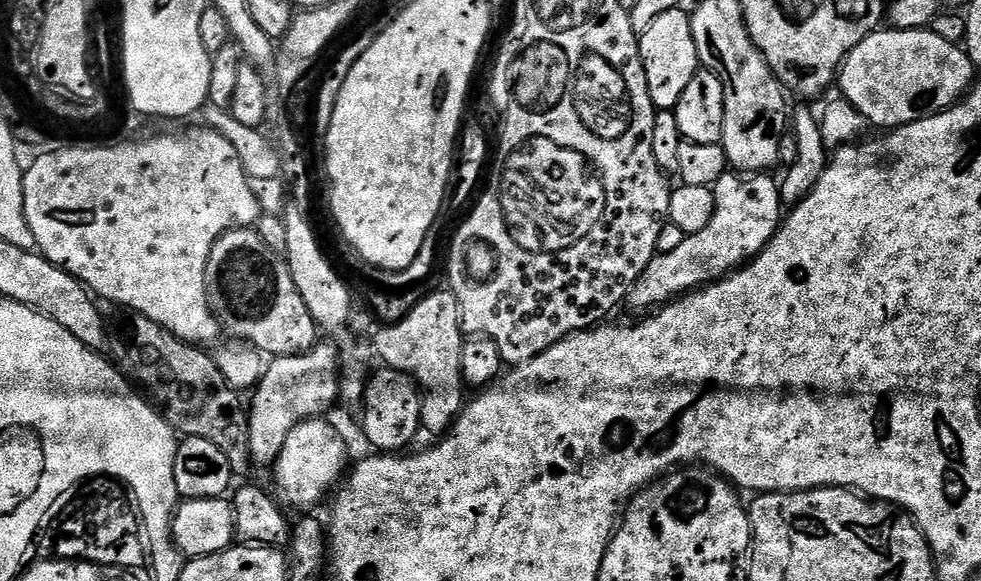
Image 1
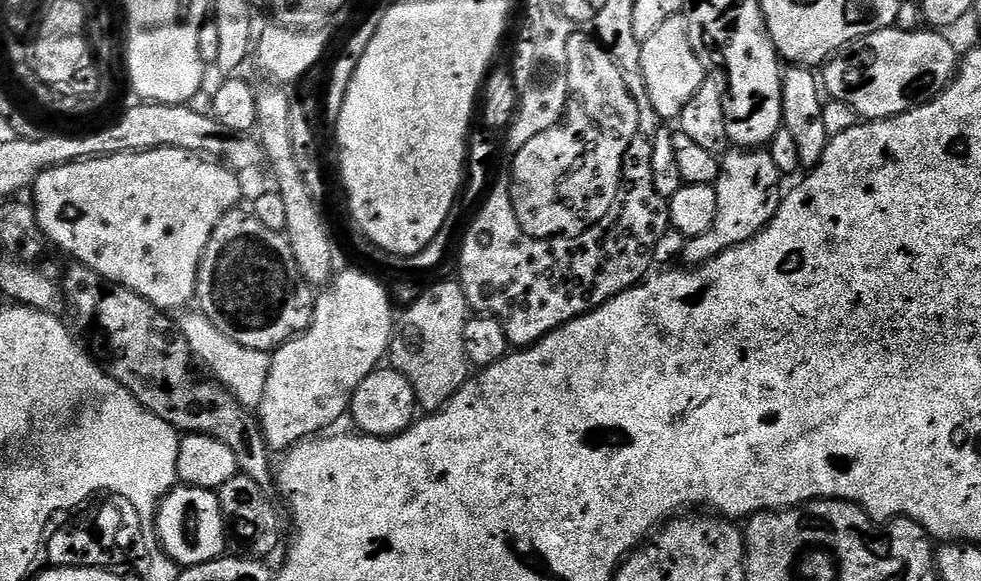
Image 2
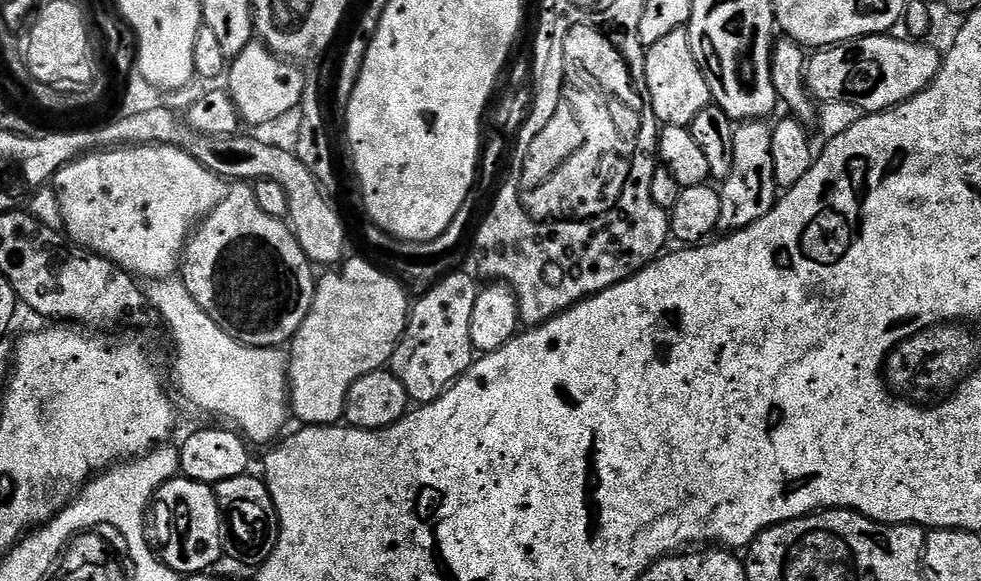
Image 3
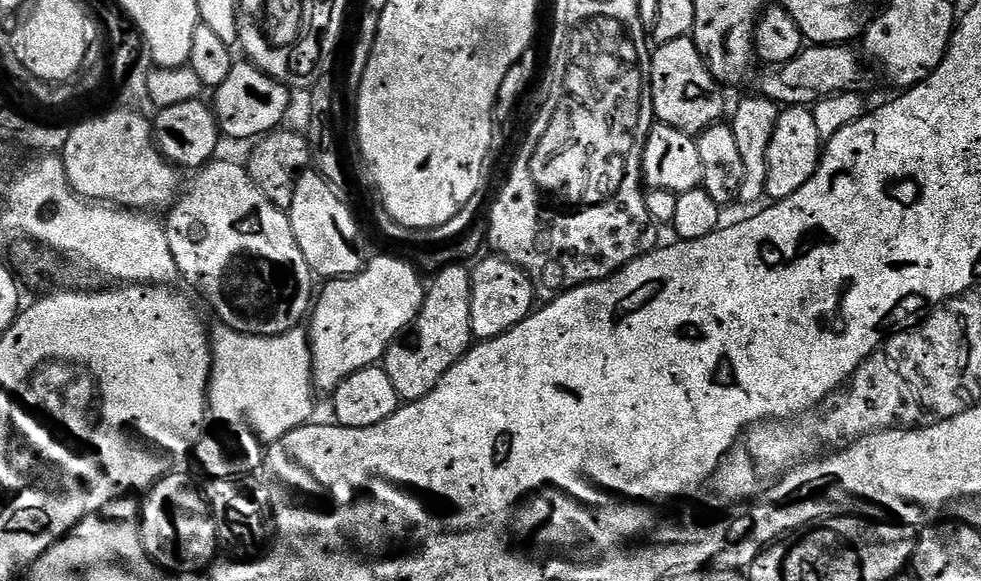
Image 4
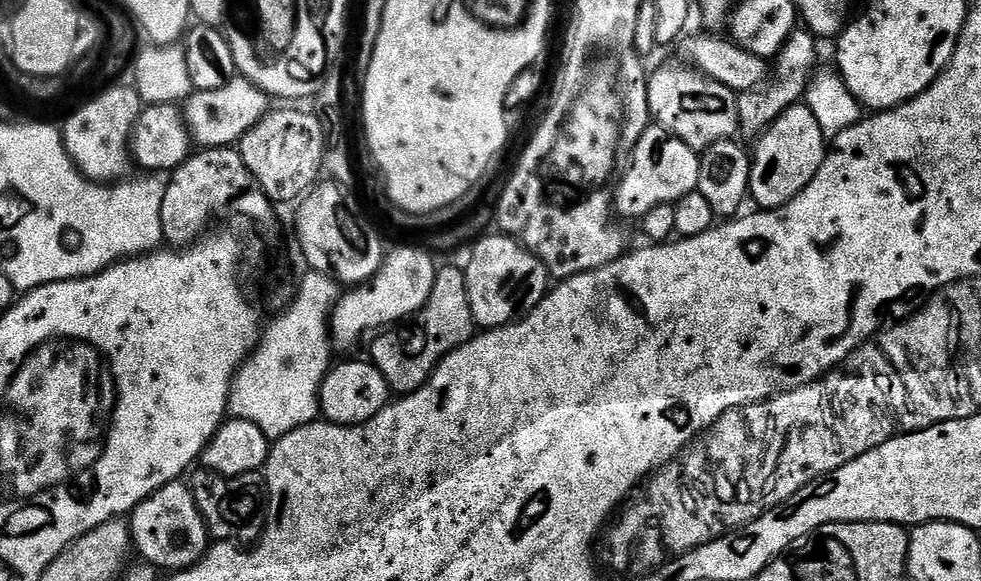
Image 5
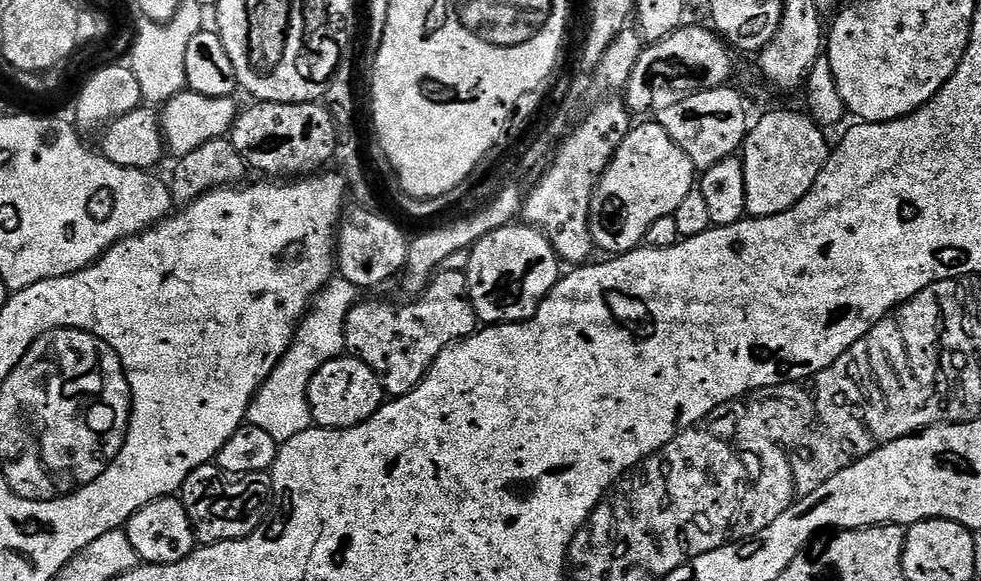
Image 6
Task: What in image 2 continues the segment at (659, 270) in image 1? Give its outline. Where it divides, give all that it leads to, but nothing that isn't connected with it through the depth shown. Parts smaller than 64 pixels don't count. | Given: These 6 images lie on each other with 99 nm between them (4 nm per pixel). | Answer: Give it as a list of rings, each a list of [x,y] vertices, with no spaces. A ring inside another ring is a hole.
[[[729,150],[720,160],[720,176],[714,185],[718,198],[718,214],[714,226],[706,234],[698,234],[687,241],[683,263],[699,266],[718,254],[752,240],[775,218],[780,208],[782,174],[774,166],[774,158],[768,150]]]

